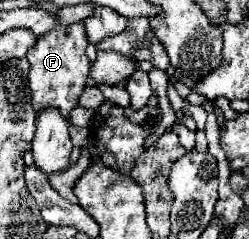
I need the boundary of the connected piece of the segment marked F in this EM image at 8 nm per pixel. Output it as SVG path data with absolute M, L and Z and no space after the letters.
M55 25L55 29L47 31L37 43L29 49L27 61L31 65L29 71L29 91L31 91L31 105L39 115L43 109L59 109L59 113L69 119L69 113L79 105L79 97L87 85L89 77L89 59L85 55L87 35L85 25Z

